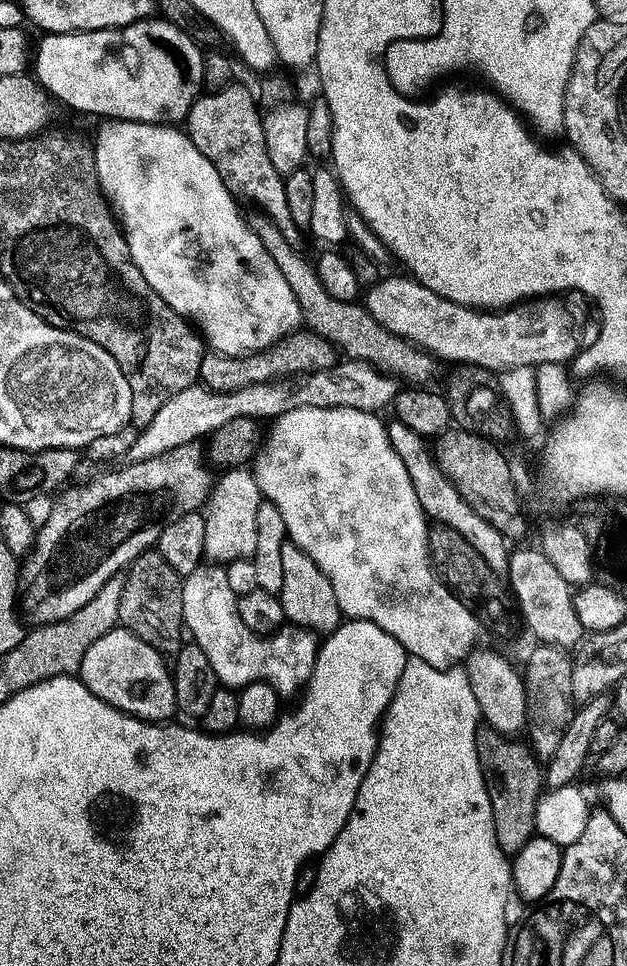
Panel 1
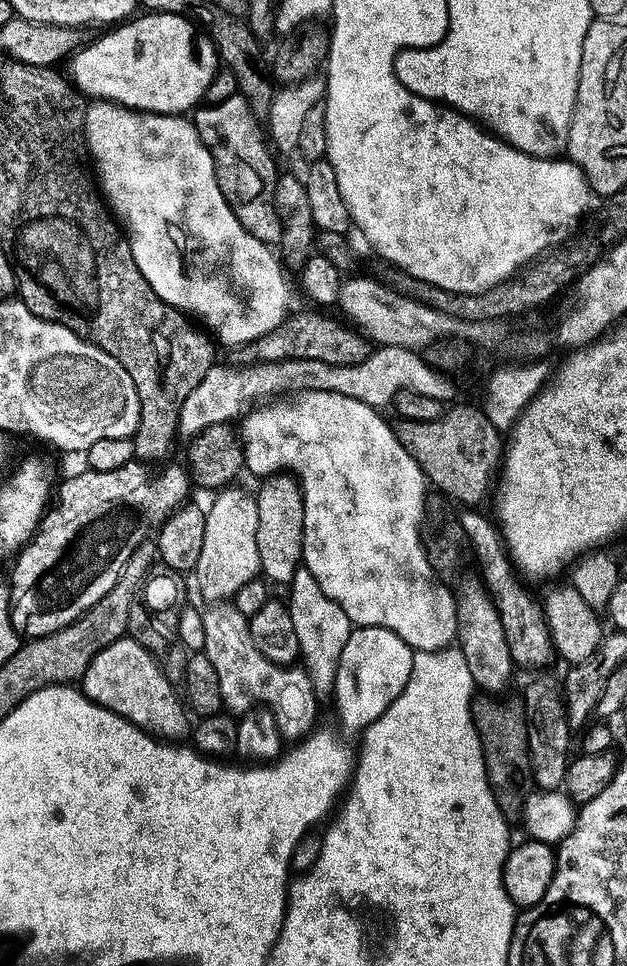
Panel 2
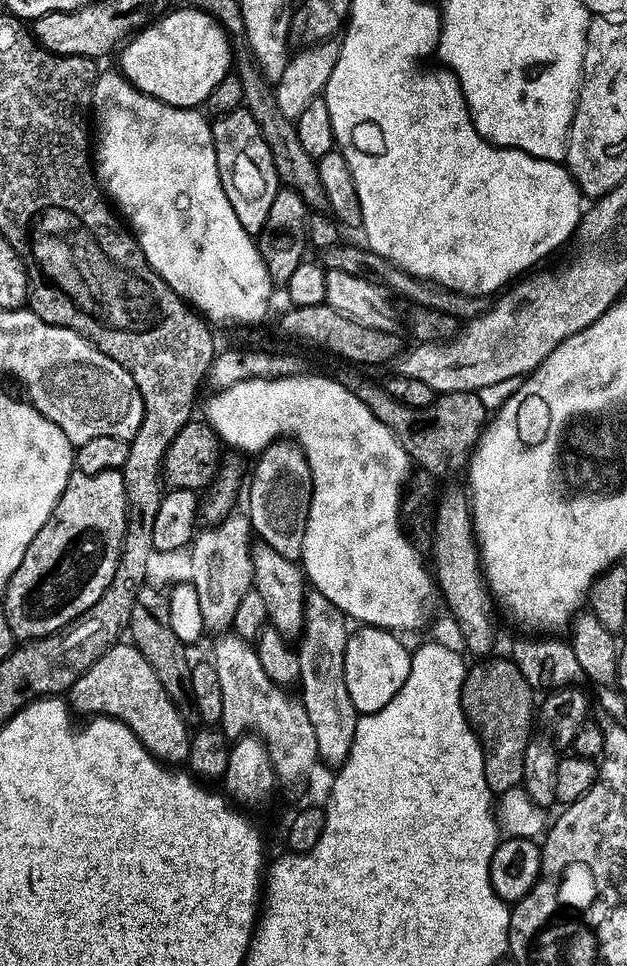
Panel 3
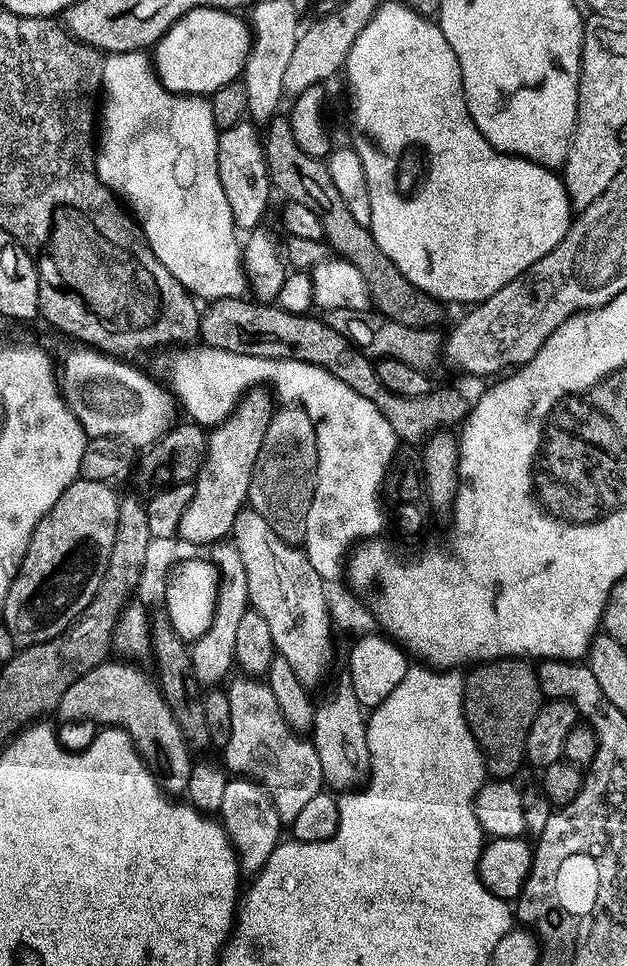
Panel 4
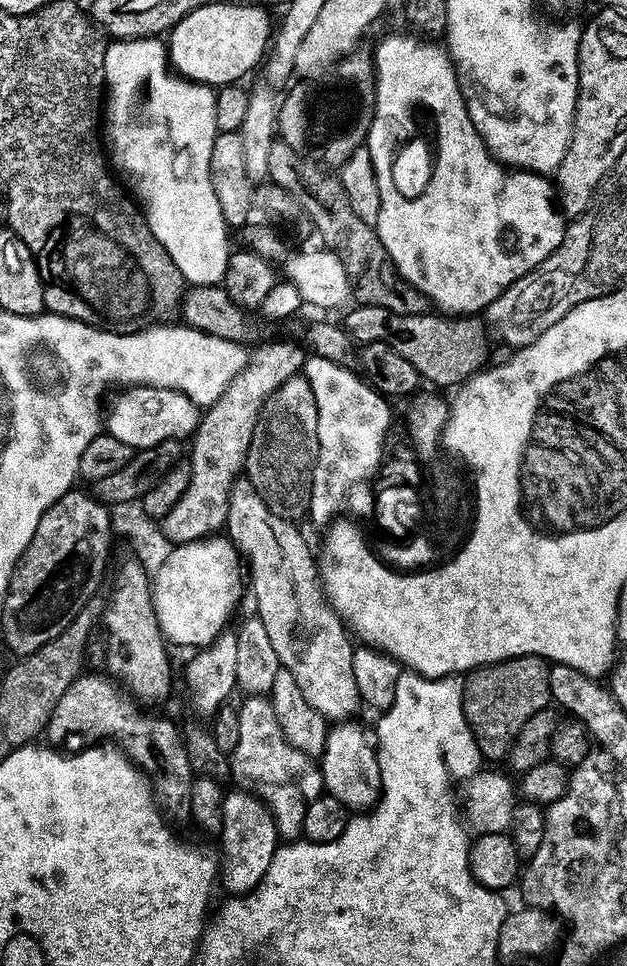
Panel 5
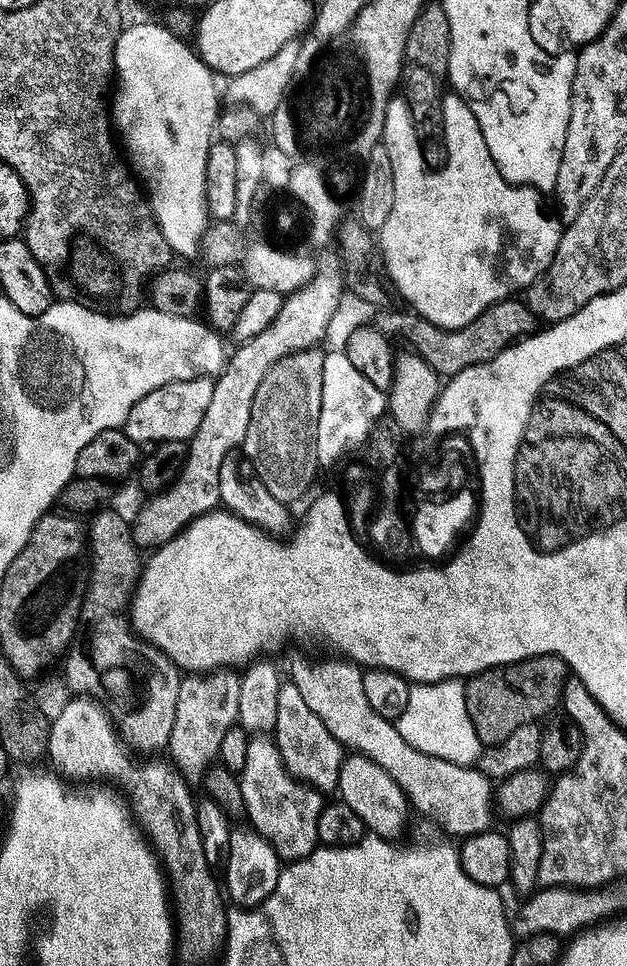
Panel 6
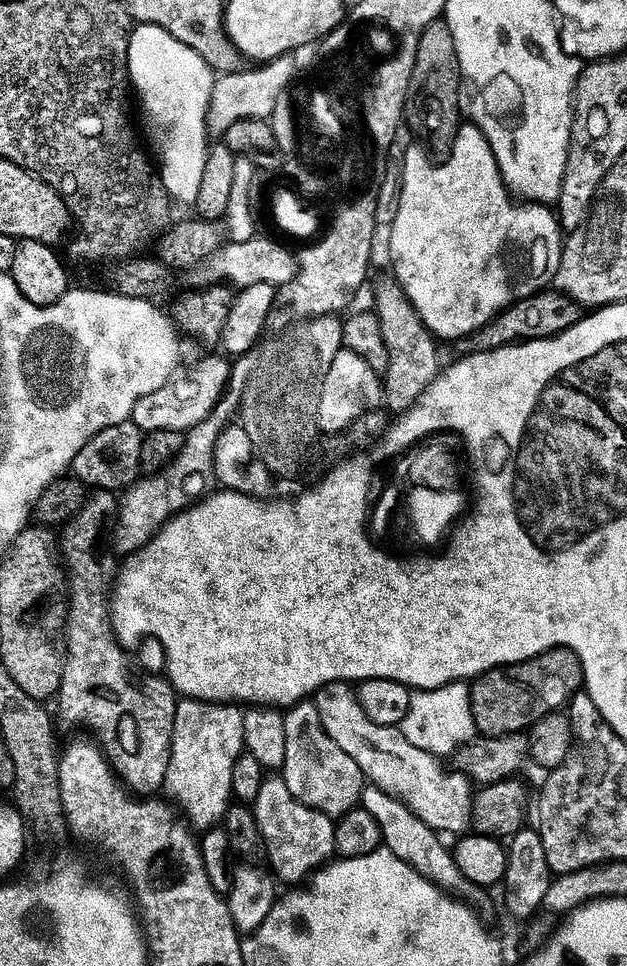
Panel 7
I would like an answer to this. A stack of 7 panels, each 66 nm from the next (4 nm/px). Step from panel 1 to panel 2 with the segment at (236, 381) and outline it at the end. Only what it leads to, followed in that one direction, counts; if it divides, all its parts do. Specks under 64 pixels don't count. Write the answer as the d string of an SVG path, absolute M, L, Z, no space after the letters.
M304 312L301 316L289 315L278 330L266 334L266 338L245 344L239 353L241 365L269 364L270 362L286 362L287 360L305 360L306 362L326 362L330 366L358 366L366 362L374 351L367 335L361 334L355 327L347 323L339 324L331 320L328 314L319 316L316 312Z

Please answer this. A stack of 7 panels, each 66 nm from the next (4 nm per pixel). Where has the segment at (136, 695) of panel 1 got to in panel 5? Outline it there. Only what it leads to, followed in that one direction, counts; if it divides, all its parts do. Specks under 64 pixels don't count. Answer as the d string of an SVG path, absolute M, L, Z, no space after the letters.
M99 674L100 676L88 675L80 675L74 682L74 686L70 686L70 690L66 690L62 702L58 702L58 710L54 710L54 718L50 718L46 729L47 739L52 739L53 741L49 741L56 746L60 746L63 740L68 740L71 736L89 736L90 739L94 740L92 742L111 742L144 773L148 783L152 785L156 802L161 809L173 821L187 821L192 815L190 794L194 794L194 782L198 777L192 770L192 763L184 745L185 737L182 732L179 732L170 721L146 713L149 711L143 710L141 705L133 700L131 695L121 685L117 684L111 676L107 674Z

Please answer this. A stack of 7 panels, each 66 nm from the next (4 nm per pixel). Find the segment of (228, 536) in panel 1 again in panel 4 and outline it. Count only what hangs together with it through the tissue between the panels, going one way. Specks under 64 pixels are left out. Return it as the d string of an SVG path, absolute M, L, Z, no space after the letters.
M221 542L216 544L210 553L212 553L212 556L210 555L211 563L216 565L220 573L220 593L216 599L216 613L210 630L206 630L204 637L191 645L190 651L192 654L192 673L195 674L201 685L220 686L233 675L231 672L232 668L234 672L236 664L238 622L242 622L242 618L250 610L250 605L246 566L242 566L242 558L238 554L236 545L231 542Z

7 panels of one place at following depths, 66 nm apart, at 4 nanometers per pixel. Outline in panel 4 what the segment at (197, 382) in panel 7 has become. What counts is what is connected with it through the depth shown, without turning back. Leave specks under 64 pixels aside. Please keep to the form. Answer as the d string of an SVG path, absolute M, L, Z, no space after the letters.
M80 350L84 352L72 352L64 360L64 372L62 368L62 395L72 409L76 420L84 428L89 439L114 438L125 441L132 448L146 450L154 446L166 435L175 423L174 406L175 397L142 371L132 368L121 359L111 357L103 352L95 350Z

